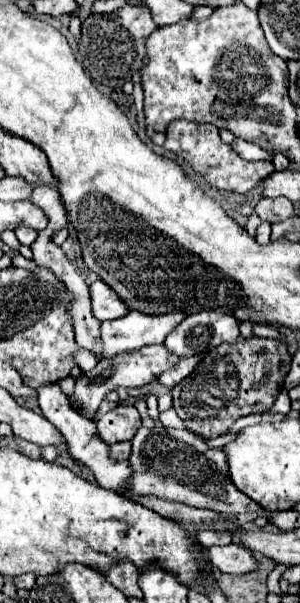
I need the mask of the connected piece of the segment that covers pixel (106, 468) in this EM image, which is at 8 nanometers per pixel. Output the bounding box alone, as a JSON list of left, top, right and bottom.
[38,384,132,494]

